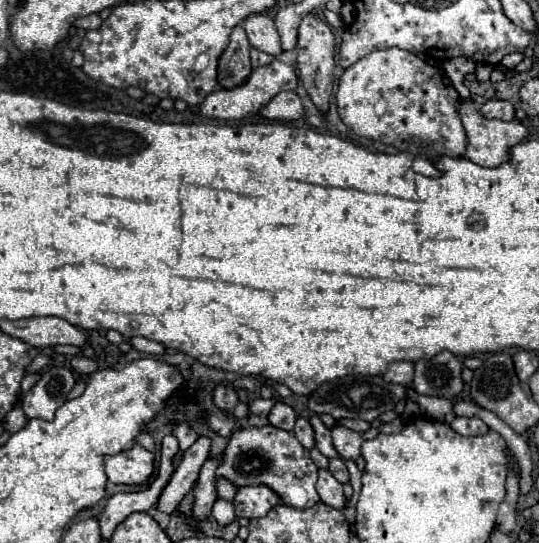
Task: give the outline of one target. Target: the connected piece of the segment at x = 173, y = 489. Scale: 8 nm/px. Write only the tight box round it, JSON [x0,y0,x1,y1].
[157,435,211,513]

